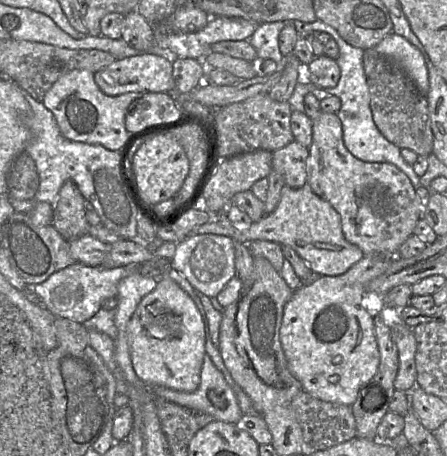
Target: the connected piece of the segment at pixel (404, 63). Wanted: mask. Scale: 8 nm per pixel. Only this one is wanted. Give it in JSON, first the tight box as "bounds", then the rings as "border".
{"bounds":[374,34,429,97],"border":[[[395,34],[385,36],[374,49],[397,64],[411,79],[416,90],[426,97],[429,90],[429,76],[420,51],[404,37]]]}

